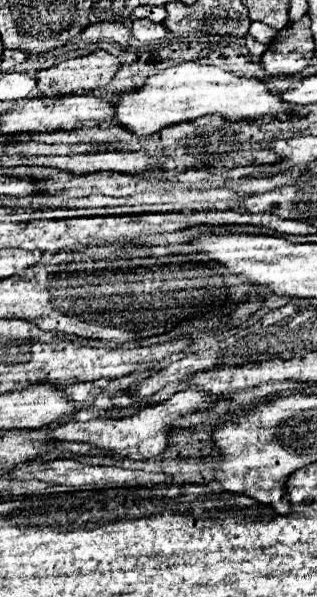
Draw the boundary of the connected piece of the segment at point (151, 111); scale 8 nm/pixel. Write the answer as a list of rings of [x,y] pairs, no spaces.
[[[181,62],[165,72],[151,76],[135,94],[129,94],[117,102],[117,114],[113,122],[135,130],[139,136],[151,136],[163,128],[179,122],[191,122],[205,114],[221,114],[231,120],[257,120],[259,116],[289,120],[289,104],[279,94],[267,90],[261,78],[235,76],[215,64]]]

